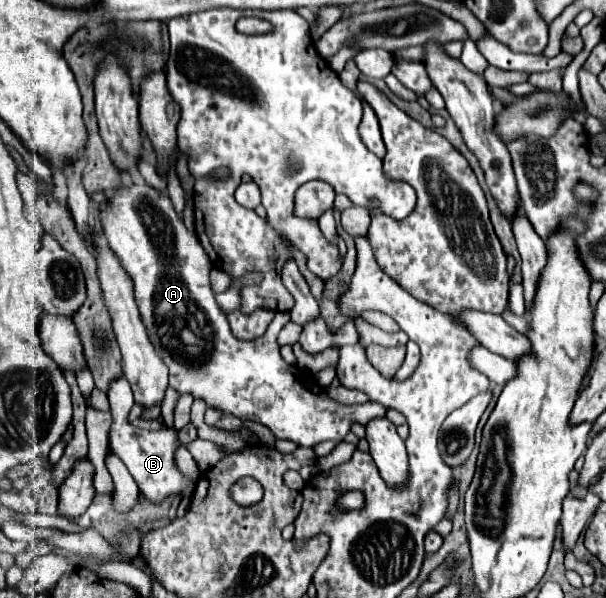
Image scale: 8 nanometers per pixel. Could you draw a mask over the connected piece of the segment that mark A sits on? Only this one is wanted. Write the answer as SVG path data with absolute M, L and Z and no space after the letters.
M140 181L140 183L134 183L134 185L130 185L130 187L118 189L114 195L110 195L110 199L108 199L108 203L106 203L104 211L102 211L102 223L104 223L104 237L106 237L106 241L108 241L110 249L112 249L112 253L120 259L120 265L124 267L124 271L126 271L126 273L130 275L130 279L132 279L136 305L138 305L140 317L142 317L142 321L144 321L144 325L146 325L146 329L148 329L148 337L150 337L150 341L152 341L156 353L162 357L162 361L164 361L164 363L168 365L168 369L170 369L170 387L176 389L180 395L190 393L194 399L202 399L202 401L206 403L206 407L216 409L216 411L222 411L222 413L230 413L230 415L238 417L240 421L262 423L264 427L268 427L268 429L274 433L276 439L288 439L288 441L294 441L296 445L302 445L302 447L314 447L314 445L318 445L318 443L322 443L322 441L336 441L336 443L340 443L340 441L344 441L346 433L350 431L350 427L352 427L354 423L368 425L372 419L378 419L378 417L384 417L384 415L386 415L386 407L380 405L380 403L374 403L374 401L368 401L368 403L362 403L362 405L338 405L336 401L330 401L330 397L326 397L326 389L320 387L320 385L316 385L316 383L312 383L312 375L310 375L310 373L302 371L302 369L296 367L296 365L288 365L288 363L282 359L282 355L280 355L280 345L278 345L278 333L280 333L280 329L290 321L290 313L276 313L276 317L274 317L274 321L270 323L270 327L266 329L266 333L260 335L260 337L256 337L256 339L252 339L252 341L240 341L240 339L236 339L236 337L232 335L232 329L230 329L230 325L228 325L228 319L226 319L224 311L218 307L218 303L216 303L216 299L214 299L214 293L212 293L212 289L210 289L208 273L210 273L210 269L212 269L212 263L210 263L210 259L206 257L206 251L202 249L202 245L200 245L196 233L194 233L194 231L188 231L186 225L176 217L176 211L174 211L174 207L172 207L172 203L170 203L168 193L160 193L160 191L152 189L150 185L146 185L146 183L142 183L142 181Z

